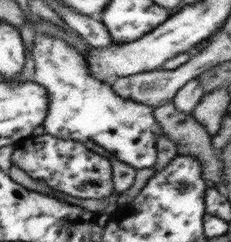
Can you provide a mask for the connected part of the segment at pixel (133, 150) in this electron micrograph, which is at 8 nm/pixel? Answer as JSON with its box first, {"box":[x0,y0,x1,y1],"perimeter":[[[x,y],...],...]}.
{"box":[31,34,163,170],"perimeter":[[[37,34],[31,56],[35,61],[35,73],[31,80],[44,86],[48,92],[48,111],[42,124],[47,134],[63,140],[76,140],[82,143],[85,141],[95,142],[101,148],[105,148],[107,152],[113,153],[115,158],[136,170],[154,166],[158,159],[156,143],[163,132],[162,126],[154,117],[154,109],[151,106],[127,100],[115,94],[111,83],[104,83],[90,73],[88,62],[76,48],[56,36]]]}

